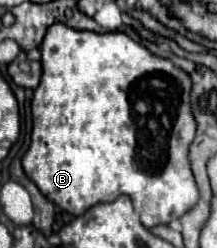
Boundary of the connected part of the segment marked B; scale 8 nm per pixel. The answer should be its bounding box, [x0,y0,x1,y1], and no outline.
[23,24,199,228]

